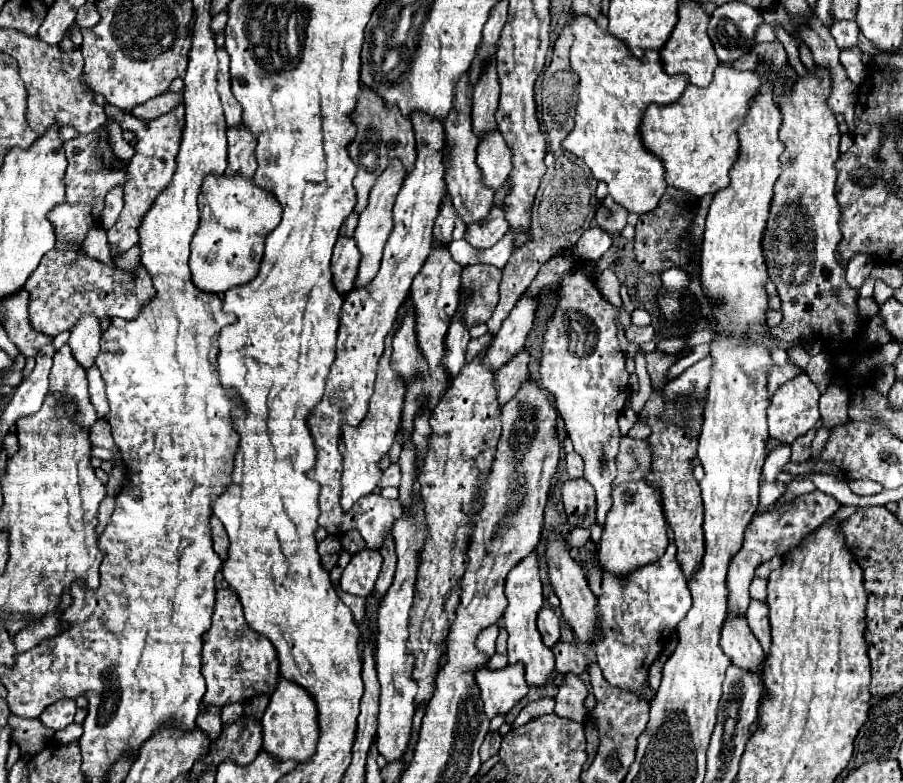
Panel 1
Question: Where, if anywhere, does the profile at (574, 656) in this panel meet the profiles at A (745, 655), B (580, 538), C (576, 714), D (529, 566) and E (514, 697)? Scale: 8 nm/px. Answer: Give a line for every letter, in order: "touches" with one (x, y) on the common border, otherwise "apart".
A: apart
B: apart
C: touches (573, 673)
D: touches (554, 657)
E: apart

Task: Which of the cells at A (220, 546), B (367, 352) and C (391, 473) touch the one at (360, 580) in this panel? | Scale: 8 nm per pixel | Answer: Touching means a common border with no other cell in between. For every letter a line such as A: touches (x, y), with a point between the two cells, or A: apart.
A: apart
B: touches (373, 548)
C: apart

